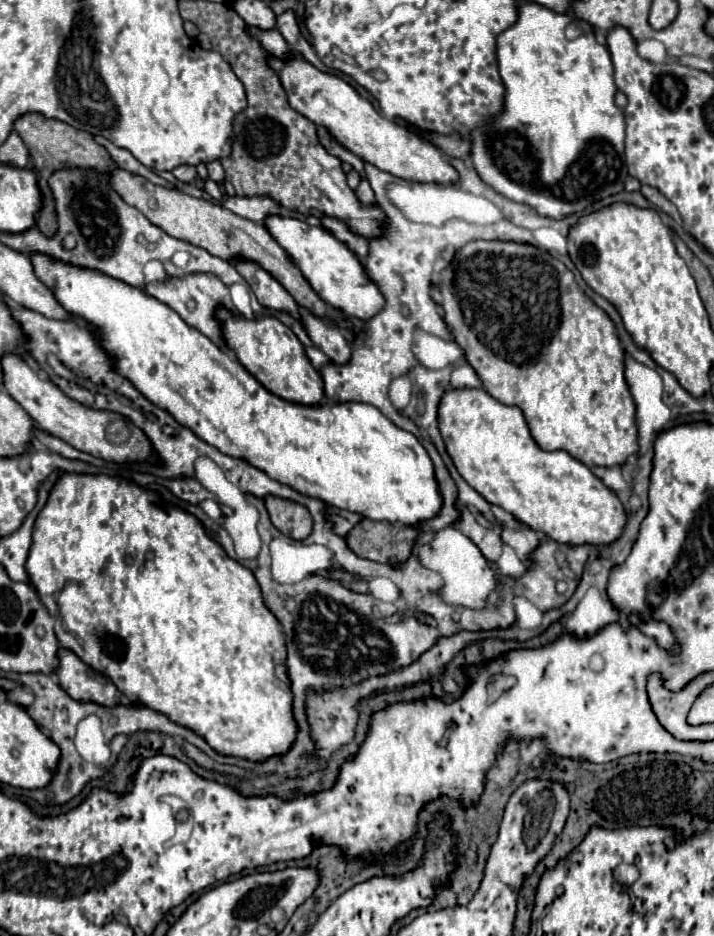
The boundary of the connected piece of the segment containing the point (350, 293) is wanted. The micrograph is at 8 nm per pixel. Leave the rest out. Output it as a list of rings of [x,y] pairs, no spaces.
[[[267,217],[265,227],[275,237],[275,241],[291,255],[295,265],[301,269],[309,285],[319,293],[323,301],[343,311],[347,317],[355,317],[359,321],[369,321],[383,309],[383,293],[379,291],[379,287],[375,287],[375,283],[371,283],[357,255],[329,231],[325,231],[323,227],[311,227],[301,219],[285,217]]]

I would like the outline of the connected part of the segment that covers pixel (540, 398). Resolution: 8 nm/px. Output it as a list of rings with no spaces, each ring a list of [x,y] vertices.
[[[475,241],[475,253],[465,255],[461,259],[461,265],[455,263],[453,259],[445,269],[443,269],[443,281],[439,283],[441,291],[441,307],[445,309],[445,323],[451,325],[451,333],[455,341],[461,345],[461,349],[467,355],[467,361],[471,367],[477,371],[477,375],[483,381],[485,391],[501,401],[503,405],[515,405],[523,411],[525,421],[529,425],[529,431],[537,445],[545,451],[555,451],[555,449],[565,449],[571,457],[579,459],[581,463],[589,467],[613,467],[613,465],[623,465],[631,455],[637,455],[639,443],[637,443],[637,423],[635,423],[635,401],[629,393],[629,385],[625,381],[625,351],[621,347],[619,337],[615,335],[615,325],[607,317],[603,309],[599,309],[591,299],[579,289],[575,275],[555,257],[551,257],[547,251],[537,249],[533,245],[519,245],[519,243],[503,243],[503,241]]]

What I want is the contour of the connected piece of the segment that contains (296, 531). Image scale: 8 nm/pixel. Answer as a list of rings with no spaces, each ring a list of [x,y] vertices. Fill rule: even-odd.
[[[265,497],[265,507],[269,511],[271,523],[281,535],[295,541],[303,541],[307,535],[311,535],[313,519],[303,505],[279,497]]]

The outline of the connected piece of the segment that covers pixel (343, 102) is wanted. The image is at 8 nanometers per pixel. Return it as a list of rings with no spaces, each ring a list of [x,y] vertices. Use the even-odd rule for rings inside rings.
[[[271,57],[269,63],[281,77],[281,83],[289,97],[289,105],[301,115],[305,115],[309,121],[327,127],[329,133],[343,147],[347,147],[363,161],[405,181],[437,185],[449,185],[459,181],[459,171],[455,171],[451,161],[445,159],[445,155],[433,143],[425,141],[421,135],[409,131],[407,127],[401,127],[395,121],[389,121],[379,115],[367,99],[359,97],[359,93],[337,75],[323,73],[305,59],[281,61]]]

